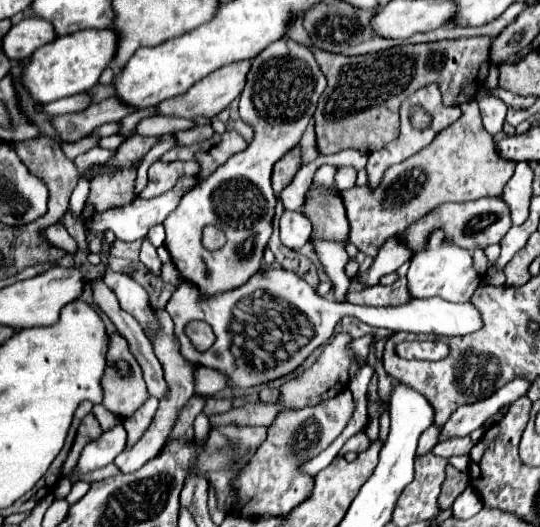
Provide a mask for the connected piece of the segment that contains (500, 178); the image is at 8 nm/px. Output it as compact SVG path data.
M475 100L461 106L461 118L451 128L441 130L435 140L415 156L399 162L383 174L377 188L353 186L343 190L343 202L351 224L349 242L367 256L375 256L383 240L403 232L421 216L445 202L469 202L485 196L501 196L513 176L515 162L497 154L493 136L483 128Z

